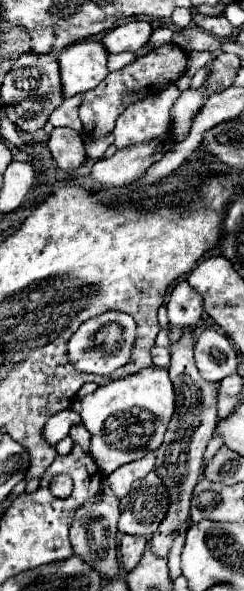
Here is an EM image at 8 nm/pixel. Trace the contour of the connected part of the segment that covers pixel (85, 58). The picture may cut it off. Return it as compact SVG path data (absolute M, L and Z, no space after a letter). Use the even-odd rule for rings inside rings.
M85 40L65 48L57 62L61 68L61 86L65 98L93 90L109 74L107 50L103 50L101 42L95 40Z

